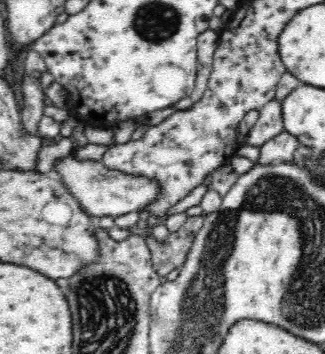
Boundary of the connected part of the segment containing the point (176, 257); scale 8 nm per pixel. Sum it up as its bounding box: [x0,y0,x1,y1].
[136,215,203,278]

